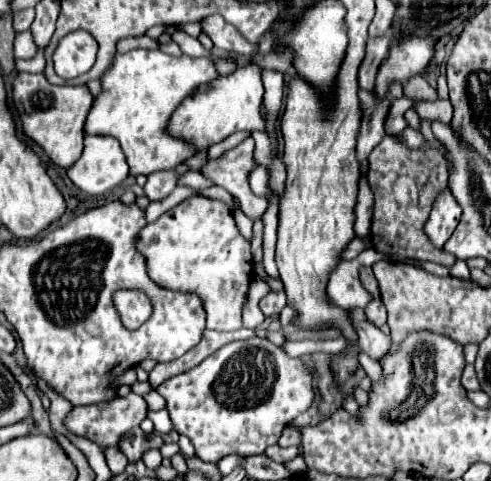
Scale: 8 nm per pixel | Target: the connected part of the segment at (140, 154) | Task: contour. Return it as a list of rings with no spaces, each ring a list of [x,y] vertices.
[[[141,48],[115,54],[111,68],[101,76],[101,94],[93,100],[93,108],[85,120],[85,134],[117,138],[133,176],[171,170],[191,158],[195,150],[165,132],[167,120],[185,96],[215,78],[217,72],[209,58],[191,58],[185,54],[173,58],[161,50]]]

